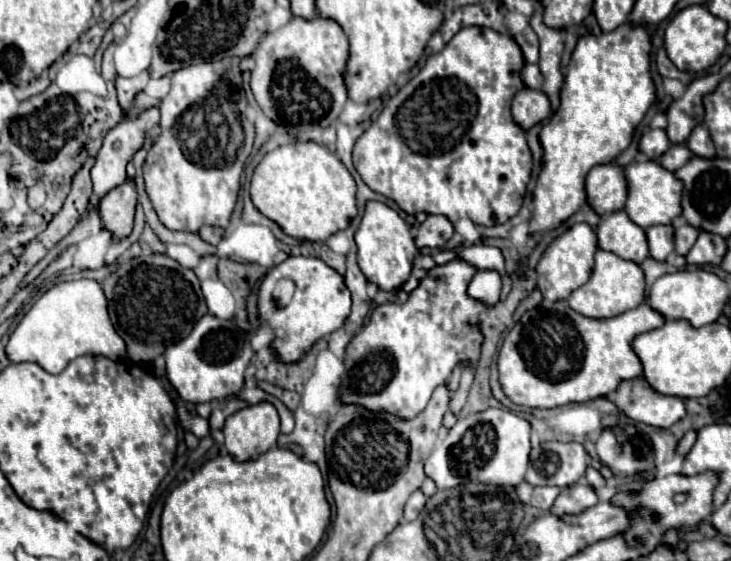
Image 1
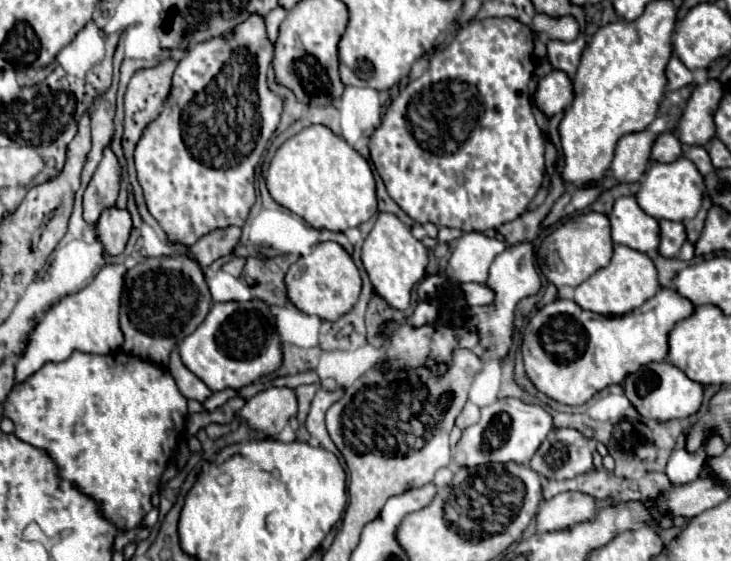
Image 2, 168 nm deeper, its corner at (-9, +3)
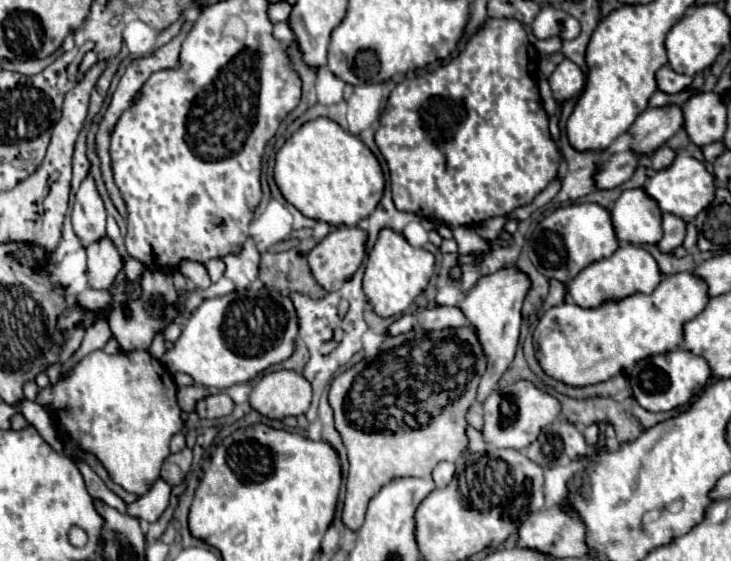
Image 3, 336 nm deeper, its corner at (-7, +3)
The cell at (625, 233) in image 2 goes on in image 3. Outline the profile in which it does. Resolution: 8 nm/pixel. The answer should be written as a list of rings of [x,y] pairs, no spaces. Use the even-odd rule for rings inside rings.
[[[627,189],[621,193],[611,209],[613,227],[619,241],[633,245],[655,245],[659,243],[663,211],[645,195],[645,189]]]

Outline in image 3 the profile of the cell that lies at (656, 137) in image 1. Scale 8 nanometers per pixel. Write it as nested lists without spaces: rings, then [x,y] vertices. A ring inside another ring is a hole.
[[[663,145],[663,147],[659,147],[659,149],[651,155],[651,167],[653,167],[655,171],[661,171],[661,169],[665,169],[665,167],[669,167],[669,165],[673,163],[675,155],[677,155],[677,153],[675,153],[671,147]]]

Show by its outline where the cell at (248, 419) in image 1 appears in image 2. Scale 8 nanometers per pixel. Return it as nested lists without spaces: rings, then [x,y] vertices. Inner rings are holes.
[[[269,387],[255,397],[247,399],[239,417],[255,433],[265,433],[267,437],[277,437],[281,429],[297,413],[295,391],[287,387]]]

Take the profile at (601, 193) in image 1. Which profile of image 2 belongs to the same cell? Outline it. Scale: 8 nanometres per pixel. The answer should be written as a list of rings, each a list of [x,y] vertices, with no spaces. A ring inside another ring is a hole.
[[[649,131],[629,133],[619,139],[615,157],[609,167],[609,177],[617,183],[637,183],[651,159],[651,145],[655,135]]]

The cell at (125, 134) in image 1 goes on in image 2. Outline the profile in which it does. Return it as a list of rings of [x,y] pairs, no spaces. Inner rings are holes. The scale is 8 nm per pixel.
[[[105,147],[103,159],[101,159],[101,163],[85,191],[85,197],[83,197],[83,217],[87,223],[95,225],[101,211],[115,205],[119,187],[121,187],[119,159],[111,151],[111,147]]]

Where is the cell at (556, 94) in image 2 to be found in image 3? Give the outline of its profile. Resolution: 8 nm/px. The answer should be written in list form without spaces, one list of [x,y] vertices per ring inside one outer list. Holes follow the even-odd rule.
[[[563,59],[563,61],[557,65],[557,69],[553,71],[553,75],[549,77],[549,83],[551,83],[553,97],[555,97],[557,101],[567,101],[567,99],[571,99],[573,95],[577,95],[577,93],[583,91],[585,75],[583,75],[581,67],[577,67],[573,61]]]

